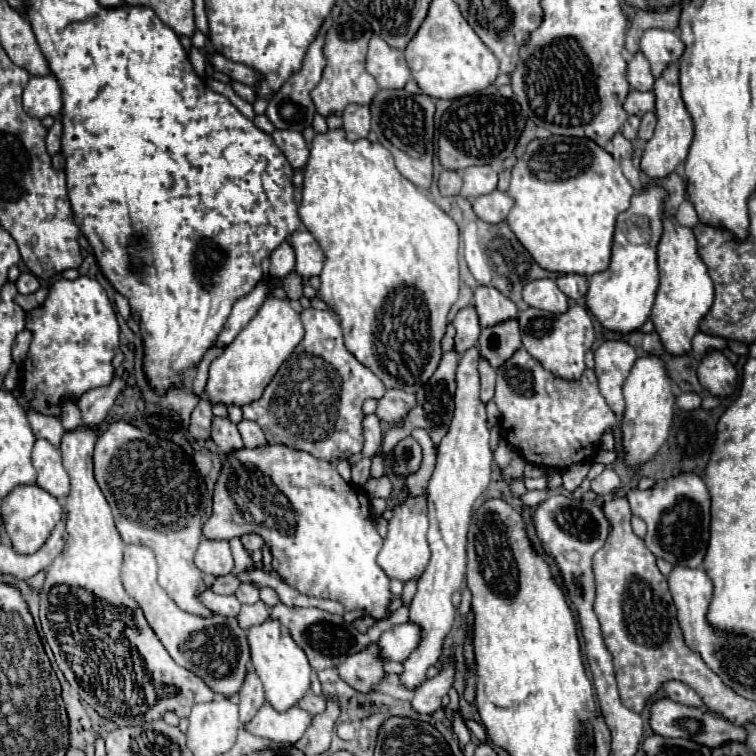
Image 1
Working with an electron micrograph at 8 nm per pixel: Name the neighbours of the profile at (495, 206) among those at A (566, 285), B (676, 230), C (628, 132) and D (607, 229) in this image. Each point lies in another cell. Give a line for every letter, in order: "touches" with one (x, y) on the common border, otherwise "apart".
A: apart
B: apart
C: apart
D: touches (512, 205)

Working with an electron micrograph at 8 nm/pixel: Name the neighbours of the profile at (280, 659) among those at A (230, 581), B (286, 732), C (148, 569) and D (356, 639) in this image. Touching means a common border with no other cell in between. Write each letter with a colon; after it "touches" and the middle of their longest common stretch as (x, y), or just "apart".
A: apart
B: touches (278, 710)
C: touches (249, 648)
D: touches (294, 642)

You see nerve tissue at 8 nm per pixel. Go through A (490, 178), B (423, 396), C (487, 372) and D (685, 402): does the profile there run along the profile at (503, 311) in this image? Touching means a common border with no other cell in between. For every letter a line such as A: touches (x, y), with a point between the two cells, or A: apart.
A: apart
B: apart
C: apart
D: apart

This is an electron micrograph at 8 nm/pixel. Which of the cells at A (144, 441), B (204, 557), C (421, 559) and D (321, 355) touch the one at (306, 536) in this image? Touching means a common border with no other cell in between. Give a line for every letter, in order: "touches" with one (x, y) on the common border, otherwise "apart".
A: touches (201, 526)
B: touches (214, 539)
C: touches (378, 563)
D: touches (303, 450)

